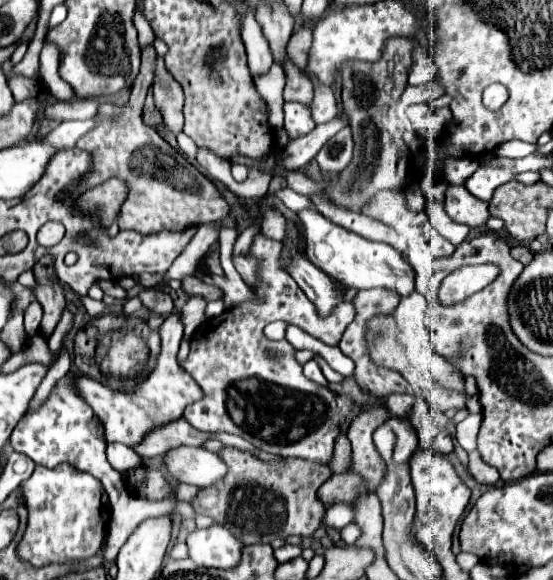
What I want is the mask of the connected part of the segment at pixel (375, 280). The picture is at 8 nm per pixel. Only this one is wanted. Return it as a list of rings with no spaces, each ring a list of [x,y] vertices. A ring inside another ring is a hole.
[[[315,209],[297,211],[297,219],[303,225],[307,239],[307,253],[313,265],[331,275],[337,283],[341,281],[345,287],[355,289],[387,289],[397,293],[399,297],[407,297],[415,291],[413,287],[413,269],[403,261],[403,257],[391,249],[387,243],[375,243],[361,239],[353,231],[347,231],[329,219],[325,219]]]

